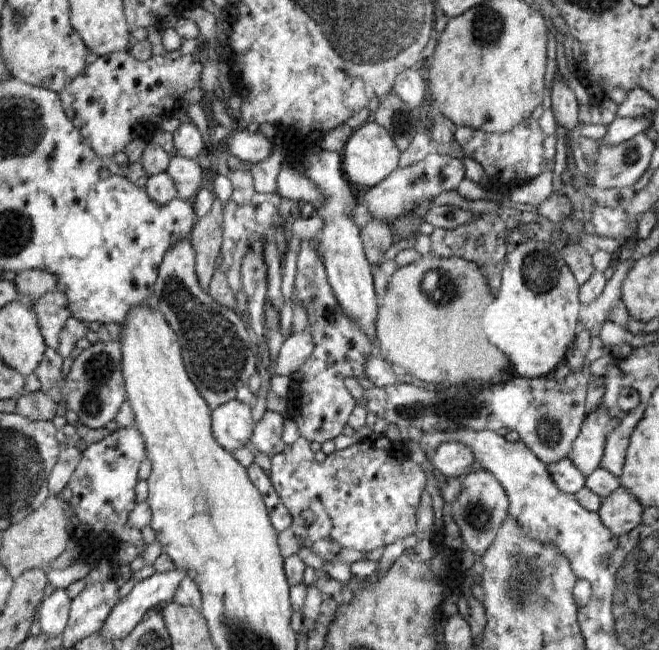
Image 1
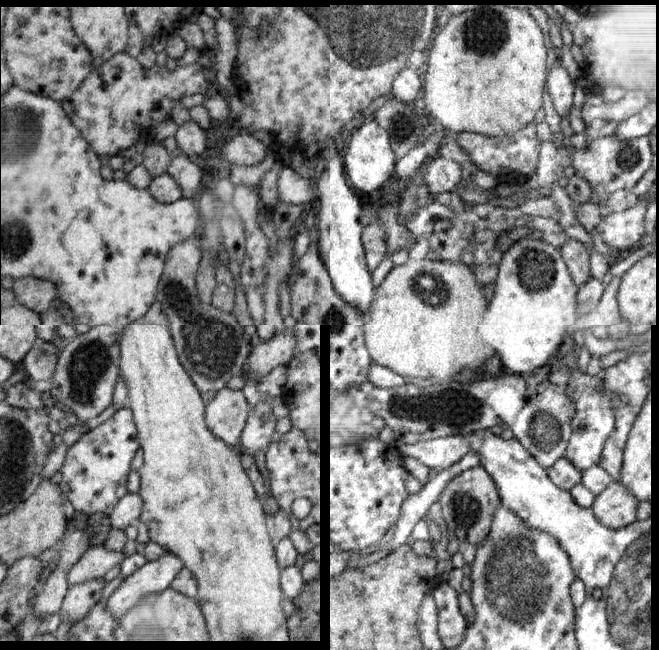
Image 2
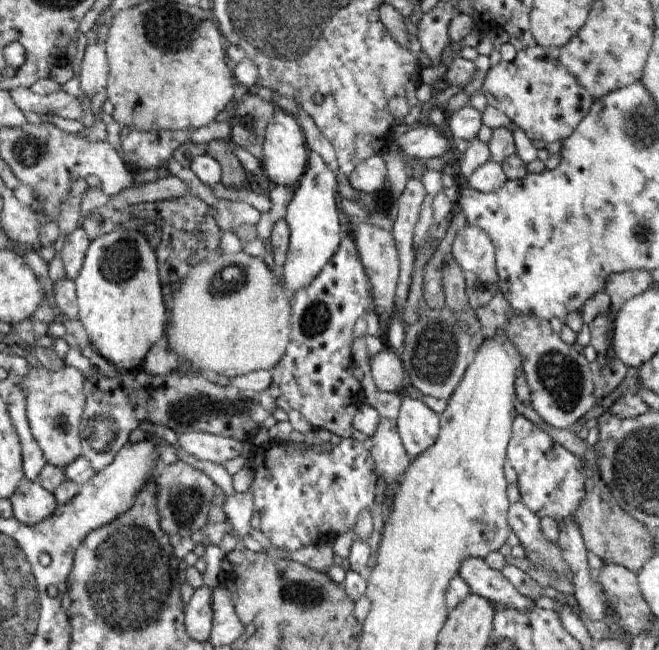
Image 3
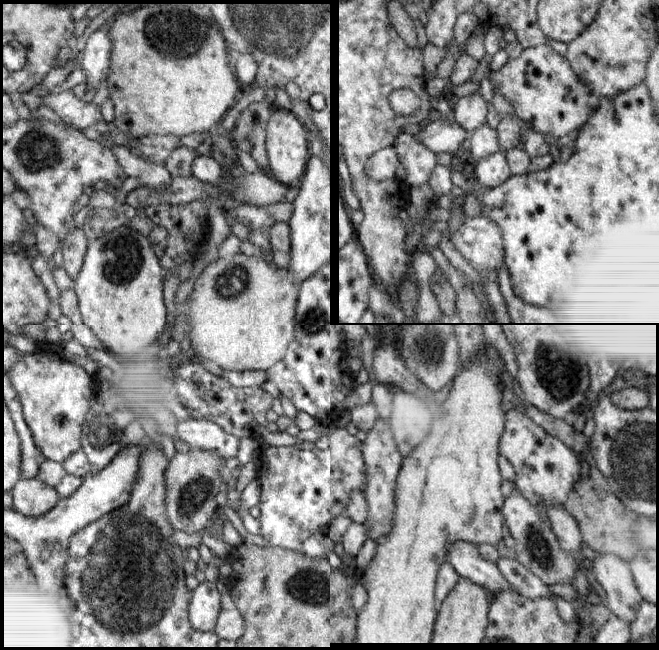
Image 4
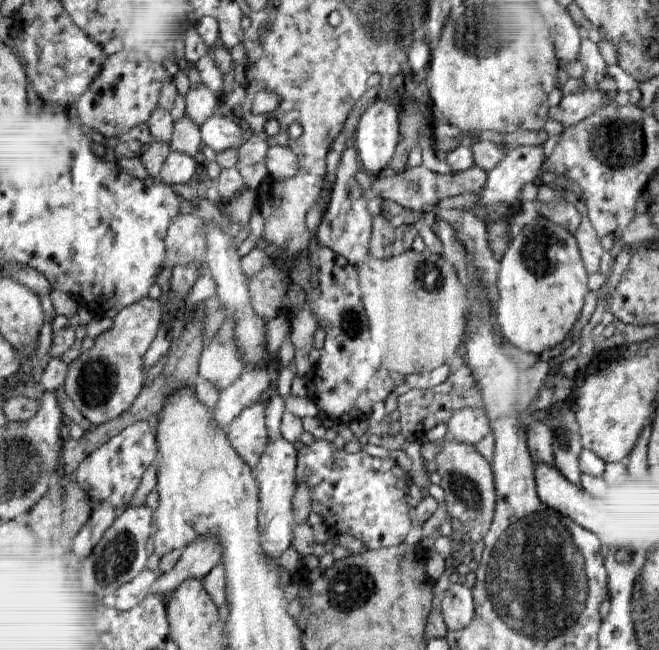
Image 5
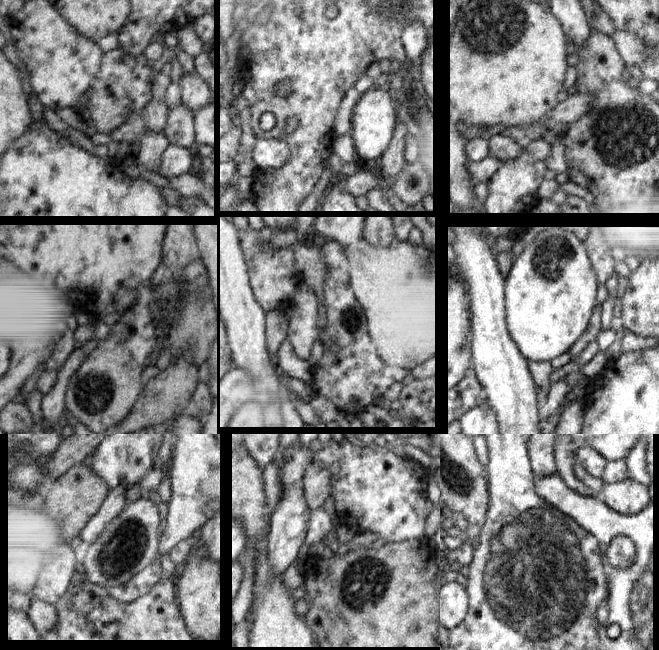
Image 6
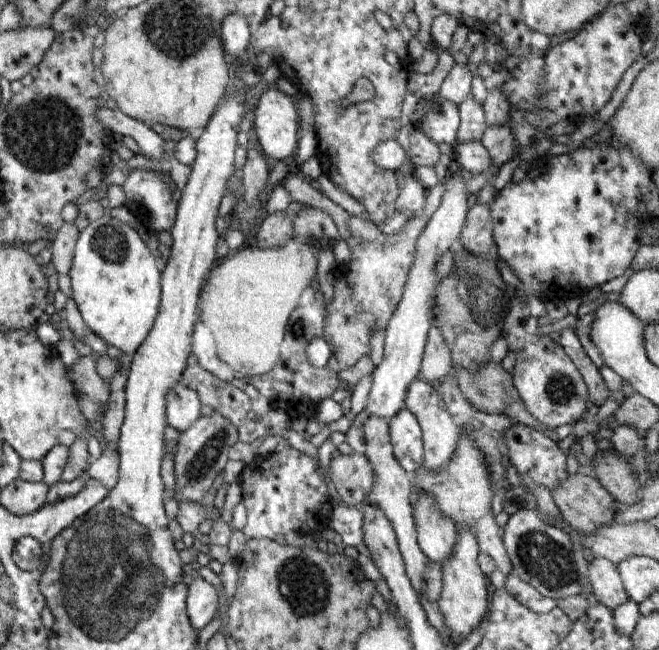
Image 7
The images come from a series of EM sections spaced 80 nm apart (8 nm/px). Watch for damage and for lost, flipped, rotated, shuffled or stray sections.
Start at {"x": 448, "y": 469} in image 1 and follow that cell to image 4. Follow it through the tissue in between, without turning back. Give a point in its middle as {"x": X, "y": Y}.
{"x": 201, "y": 435}

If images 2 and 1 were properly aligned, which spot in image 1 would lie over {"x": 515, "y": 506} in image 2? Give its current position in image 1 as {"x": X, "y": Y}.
{"x": 523, "y": 506}

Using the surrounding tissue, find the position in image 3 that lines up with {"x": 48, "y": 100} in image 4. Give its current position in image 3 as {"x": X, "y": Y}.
{"x": 45, "y": 96}

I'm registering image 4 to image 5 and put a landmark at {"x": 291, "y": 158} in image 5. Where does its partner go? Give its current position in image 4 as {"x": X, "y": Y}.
{"x": 376, "y": 155}

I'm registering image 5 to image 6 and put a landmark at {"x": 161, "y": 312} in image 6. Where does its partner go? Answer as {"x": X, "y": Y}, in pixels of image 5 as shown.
{"x": 164, "y": 304}

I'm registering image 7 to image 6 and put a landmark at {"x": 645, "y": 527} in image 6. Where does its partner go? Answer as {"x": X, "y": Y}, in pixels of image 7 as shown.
{"x": 7, "y": 528}

